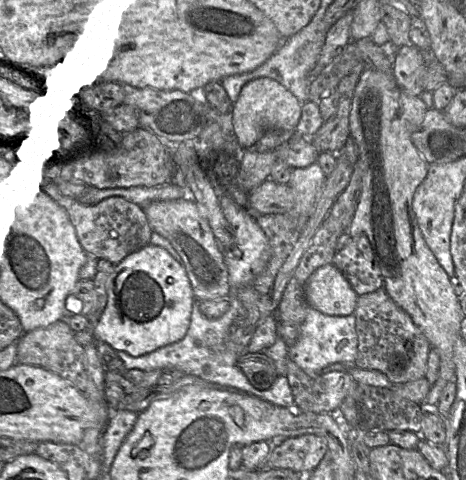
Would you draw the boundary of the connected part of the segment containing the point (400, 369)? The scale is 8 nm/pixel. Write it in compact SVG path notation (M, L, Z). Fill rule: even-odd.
M383 288L358 296L353 314L358 336L355 360L357 367L379 371L385 374L392 384L403 384L425 377L431 345L412 318Z

